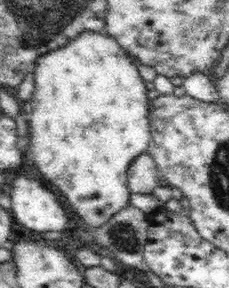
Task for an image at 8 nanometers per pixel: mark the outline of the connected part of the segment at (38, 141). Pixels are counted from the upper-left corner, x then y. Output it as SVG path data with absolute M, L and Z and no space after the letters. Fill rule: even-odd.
M84 31L78 33L71 41L64 46L52 50L50 54L44 54L38 58L33 70L35 87L31 98L32 111L26 114L29 133L24 141L24 147L28 147L32 162L36 164L38 172L42 174L44 180L48 180L54 188L60 190L60 194L64 194L66 202L70 204L70 208L84 220L87 228L99 227L112 216L119 214L120 211L130 207L130 194L132 193L127 183L127 170L134 158L140 154L147 152L147 146L151 141L150 130L150 100L146 97L148 89L144 85L144 79L140 77L140 72L134 62L124 48L121 48L118 41L113 36L102 34L94 31Z

